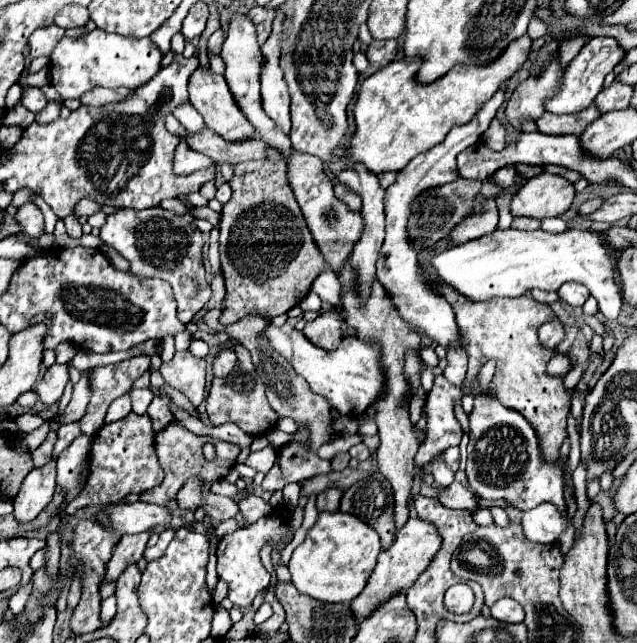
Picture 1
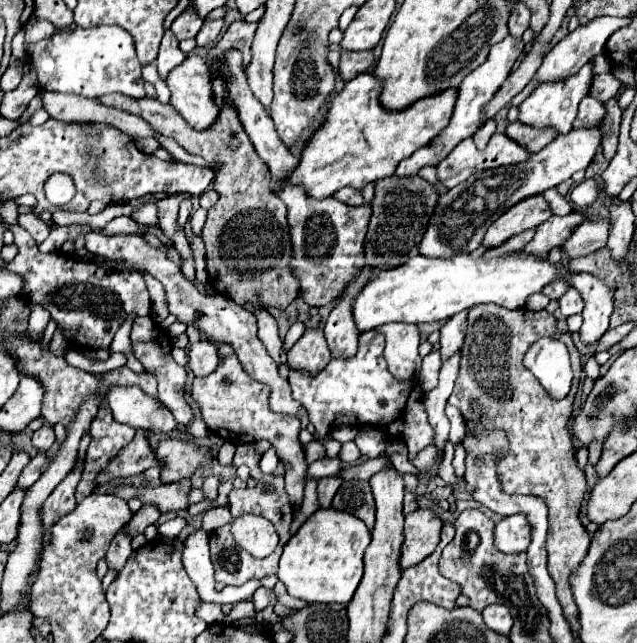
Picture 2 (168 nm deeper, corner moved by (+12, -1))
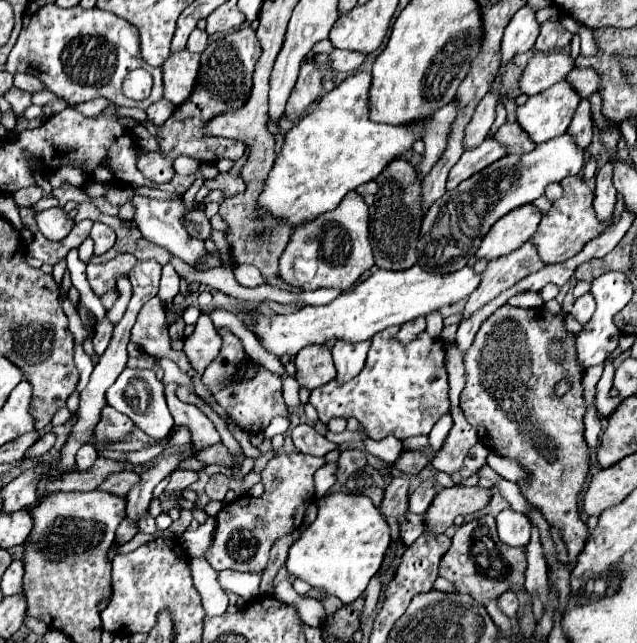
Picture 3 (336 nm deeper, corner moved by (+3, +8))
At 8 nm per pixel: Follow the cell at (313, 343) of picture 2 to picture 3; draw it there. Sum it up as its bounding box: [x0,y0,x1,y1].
[295,345,337,391]

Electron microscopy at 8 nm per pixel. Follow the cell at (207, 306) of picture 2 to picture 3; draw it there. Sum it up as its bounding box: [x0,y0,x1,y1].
[91,221,115,255]

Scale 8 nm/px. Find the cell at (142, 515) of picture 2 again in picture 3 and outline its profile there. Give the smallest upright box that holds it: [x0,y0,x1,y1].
[165,471,197,495]

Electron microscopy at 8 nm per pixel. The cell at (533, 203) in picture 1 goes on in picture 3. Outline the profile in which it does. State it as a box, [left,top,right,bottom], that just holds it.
[477,203,541,259]

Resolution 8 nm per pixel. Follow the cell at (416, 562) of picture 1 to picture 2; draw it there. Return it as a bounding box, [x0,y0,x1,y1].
[400,508,442,568]

